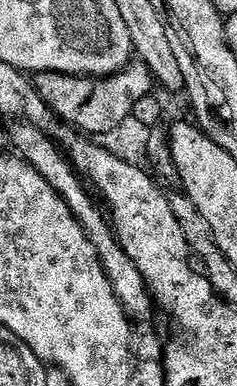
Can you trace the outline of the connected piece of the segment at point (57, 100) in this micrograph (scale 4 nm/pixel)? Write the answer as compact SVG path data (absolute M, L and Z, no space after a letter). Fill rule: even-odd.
M140 60L106 78L84 78L74 74L43 72L36 75L35 85L39 96L43 96L43 100L62 122L90 136L102 136L113 128L118 128L123 120L133 116L135 104L152 95L155 90L153 74Z

